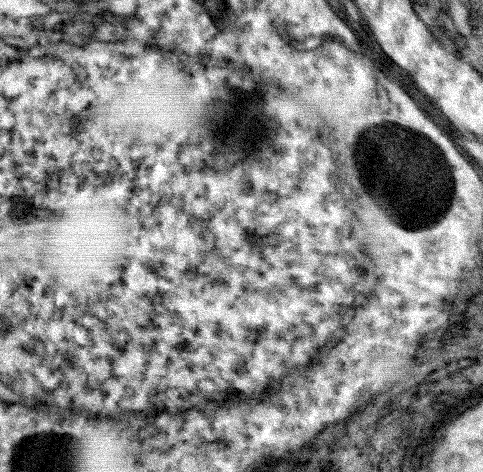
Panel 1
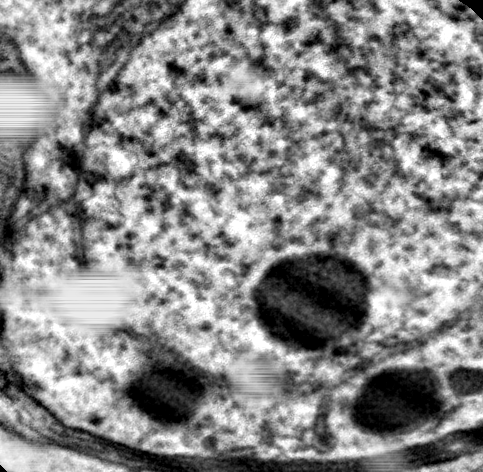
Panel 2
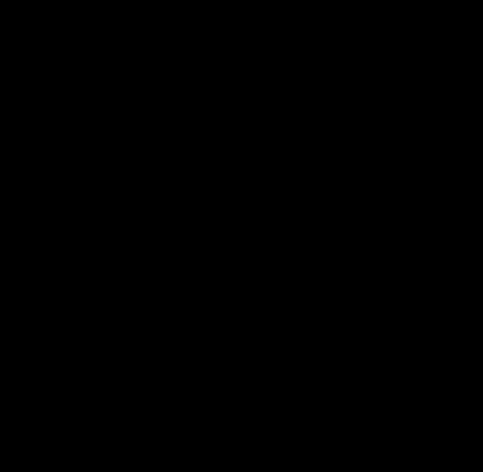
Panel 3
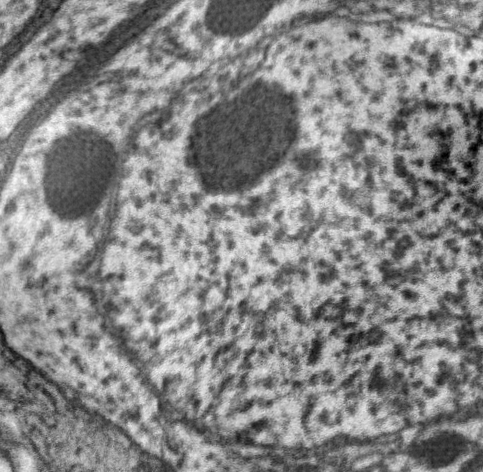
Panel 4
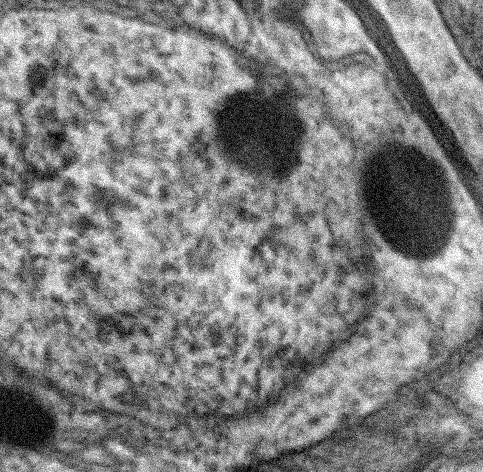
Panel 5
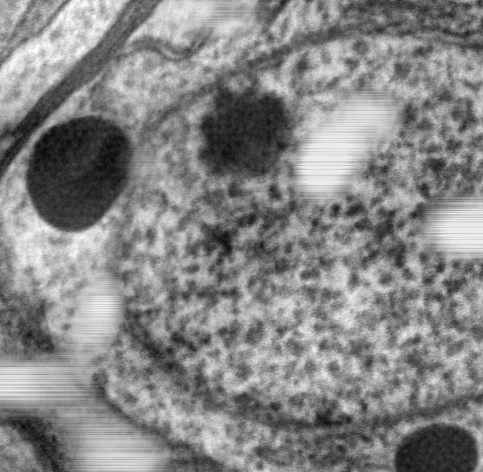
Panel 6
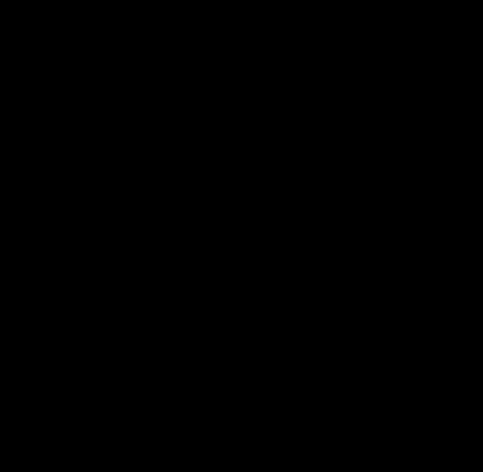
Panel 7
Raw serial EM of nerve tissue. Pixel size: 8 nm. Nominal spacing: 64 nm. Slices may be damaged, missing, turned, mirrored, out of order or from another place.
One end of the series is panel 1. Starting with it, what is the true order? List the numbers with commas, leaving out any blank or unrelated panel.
1, 6, 5, 4, 2

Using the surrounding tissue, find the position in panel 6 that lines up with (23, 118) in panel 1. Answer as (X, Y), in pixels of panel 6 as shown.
(460, 107)

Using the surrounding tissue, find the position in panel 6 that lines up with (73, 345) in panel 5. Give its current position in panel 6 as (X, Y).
(391, 379)

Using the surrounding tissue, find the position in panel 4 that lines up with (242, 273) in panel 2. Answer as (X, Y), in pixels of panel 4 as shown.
(212, 208)

